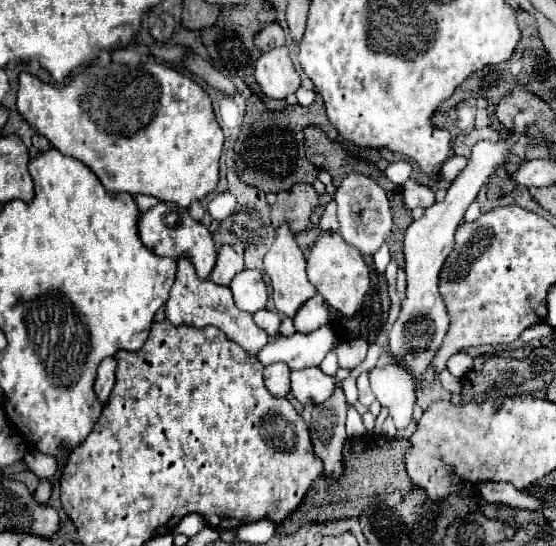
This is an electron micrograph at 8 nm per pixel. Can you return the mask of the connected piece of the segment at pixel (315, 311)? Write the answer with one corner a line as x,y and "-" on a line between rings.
315,294
315,298
309,298
297,310
293,322
295,322
297,332
313,332
315,328
319,328
323,324
329,324
329,312
327,312
323,298
319,294

